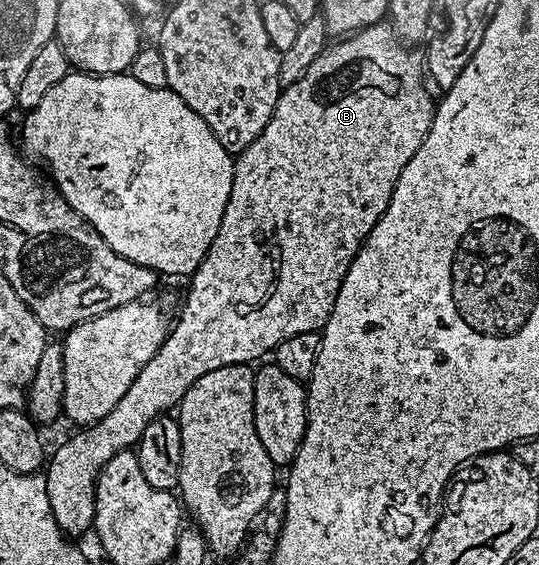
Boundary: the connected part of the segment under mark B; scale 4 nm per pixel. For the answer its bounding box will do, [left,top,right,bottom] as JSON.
[44,22,436,538]

